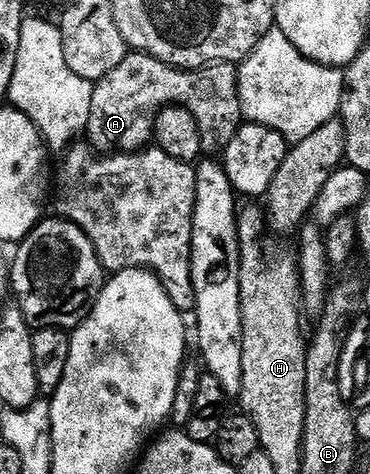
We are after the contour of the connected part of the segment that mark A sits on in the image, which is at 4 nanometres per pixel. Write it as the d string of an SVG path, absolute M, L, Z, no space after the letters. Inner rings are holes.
M127 53L124 61L120 61L120 65L116 65L116 69L108 73L108 77L94 84L92 109L84 132L85 138L99 153L133 153L143 150L151 146L154 122L164 104L186 107L201 124L209 125L213 119L223 119L226 122L225 138L236 137L238 128L244 122L238 92L238 67L233 63L220 63L205 68L201 75L206 83L218 79L214 88L204 88L202 95L194 91L193 85L190 84L191 72L159 63L151 55ZM162 82L166 82L162 87L163 100L158 95L149 95L146 92L146 87Z

